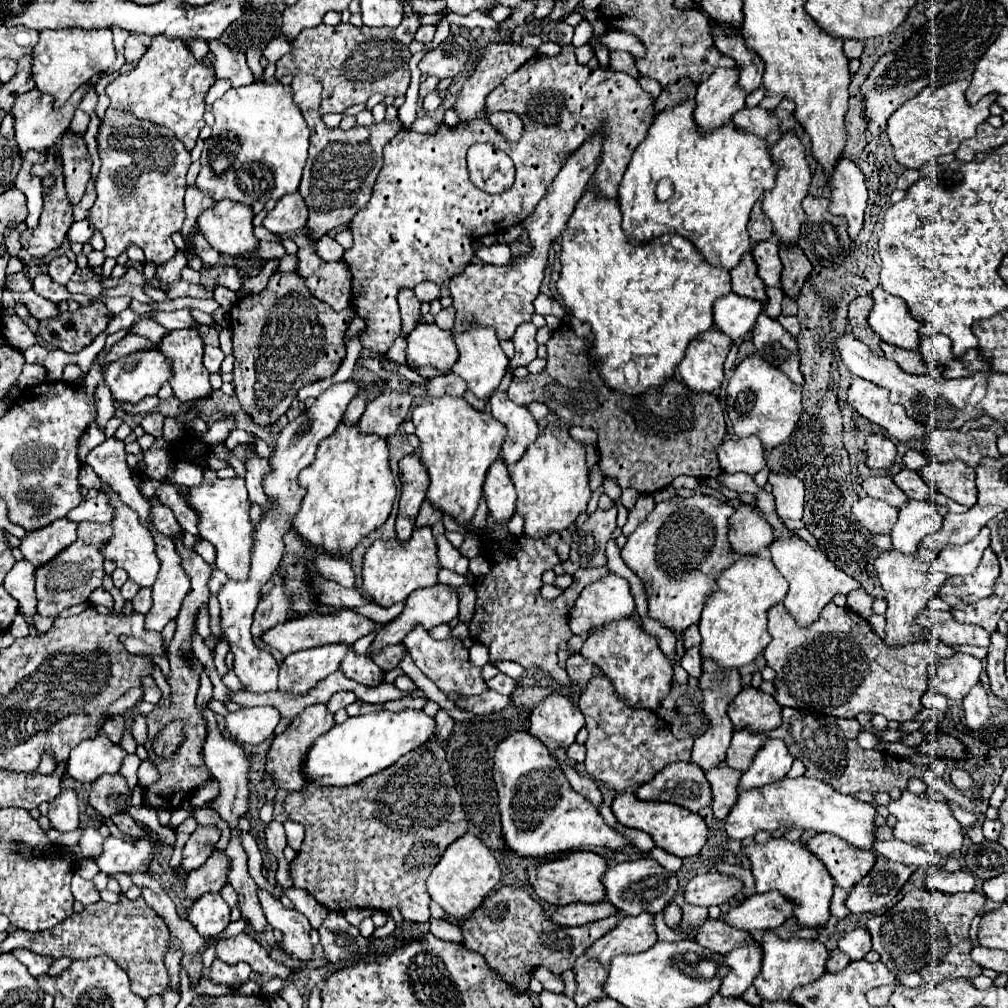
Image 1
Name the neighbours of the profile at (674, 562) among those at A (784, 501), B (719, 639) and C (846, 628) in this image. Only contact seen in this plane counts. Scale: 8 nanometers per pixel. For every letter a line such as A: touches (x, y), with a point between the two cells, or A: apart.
A: apart
B: touches (716, 590)
C: apart

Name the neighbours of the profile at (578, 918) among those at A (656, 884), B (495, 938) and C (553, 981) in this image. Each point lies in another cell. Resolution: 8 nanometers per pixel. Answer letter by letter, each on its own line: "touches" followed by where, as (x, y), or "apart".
A: touches (612, 904)
B: touches (582, 924)
C: apart

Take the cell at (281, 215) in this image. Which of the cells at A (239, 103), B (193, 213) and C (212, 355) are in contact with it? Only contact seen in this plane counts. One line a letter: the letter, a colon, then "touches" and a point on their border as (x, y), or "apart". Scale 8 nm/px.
A: touches (286, 194)
B: apart
C: apart

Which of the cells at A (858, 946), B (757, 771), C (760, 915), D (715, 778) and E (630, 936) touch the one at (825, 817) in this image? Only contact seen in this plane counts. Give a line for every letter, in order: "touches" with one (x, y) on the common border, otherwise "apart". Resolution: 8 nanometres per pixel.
A: apart
B: touches (764, 786)
C: apart
D: touches (732, 806)
E: apart

